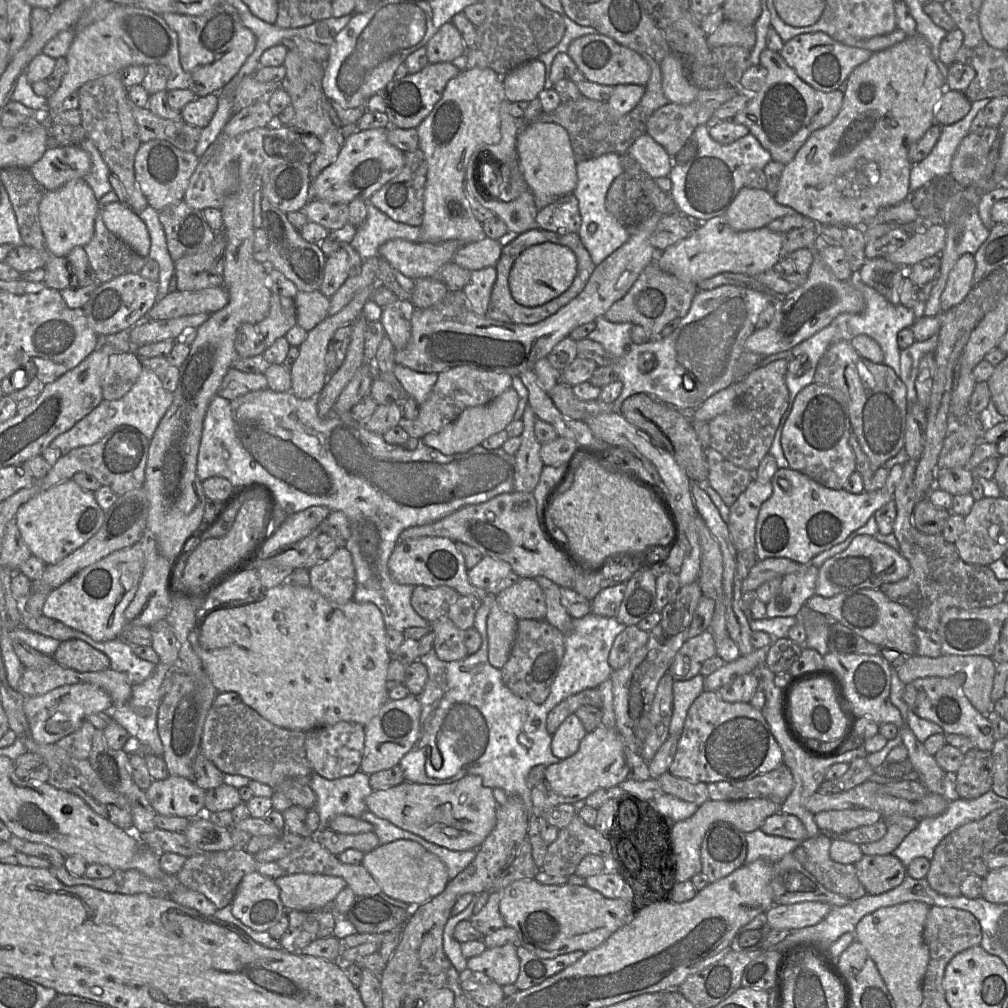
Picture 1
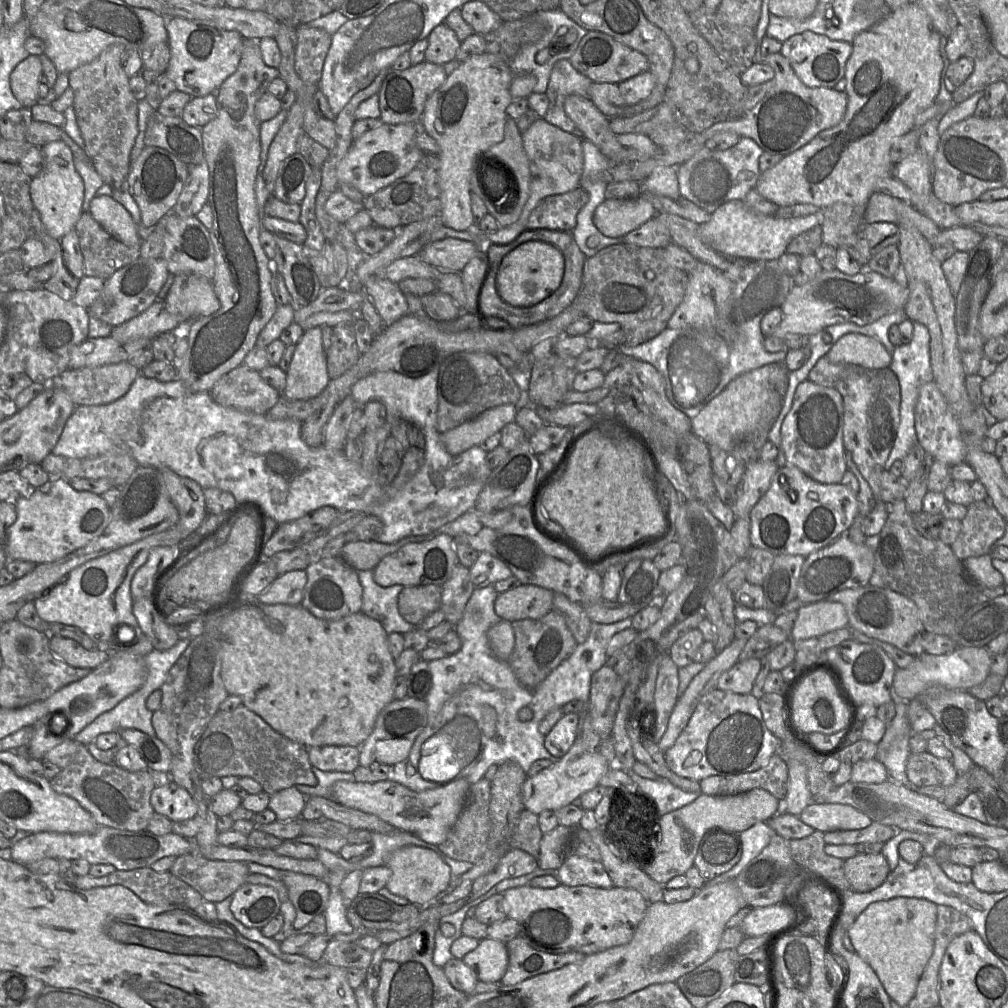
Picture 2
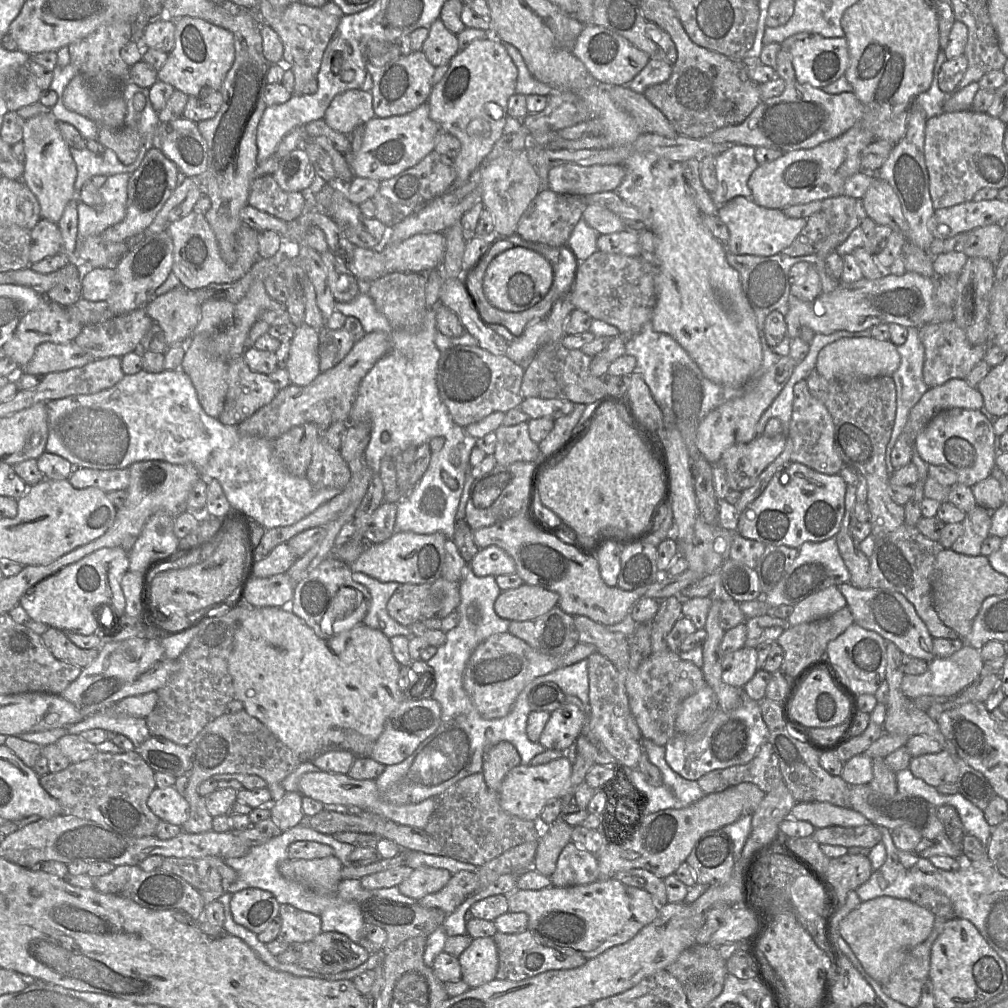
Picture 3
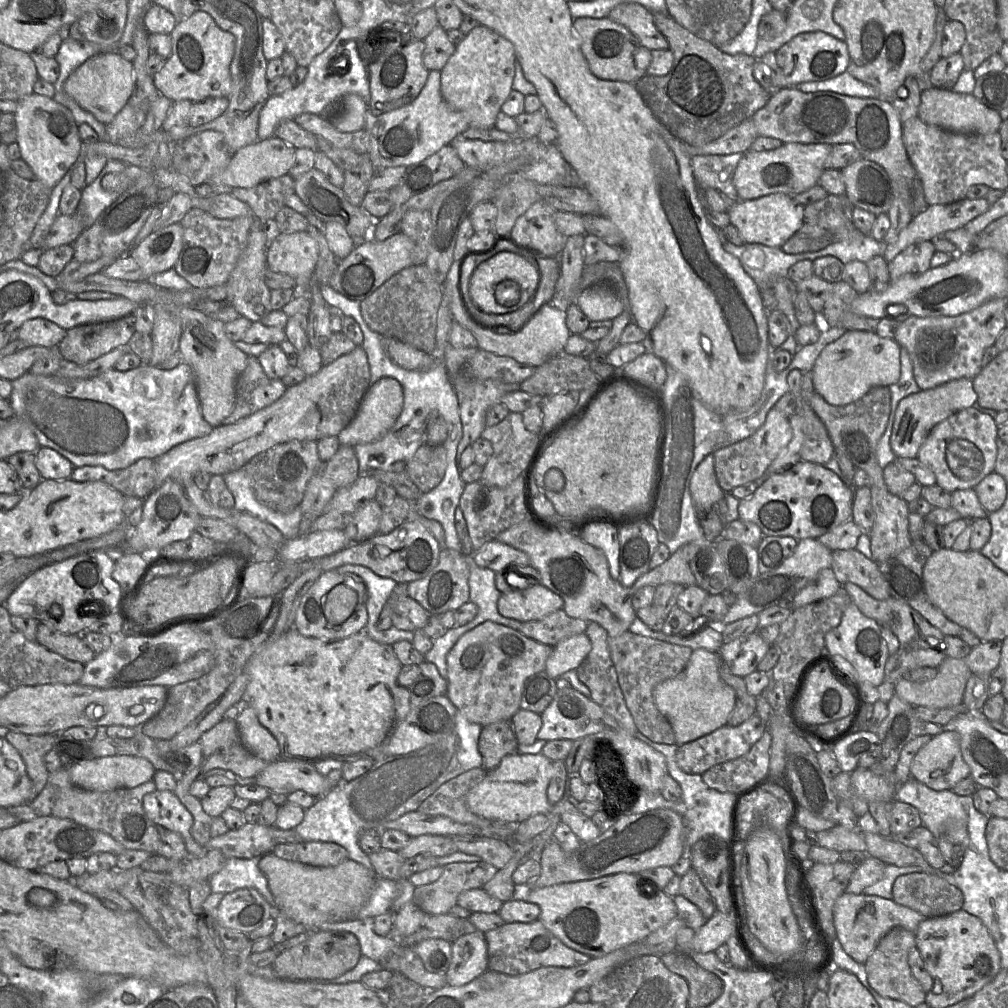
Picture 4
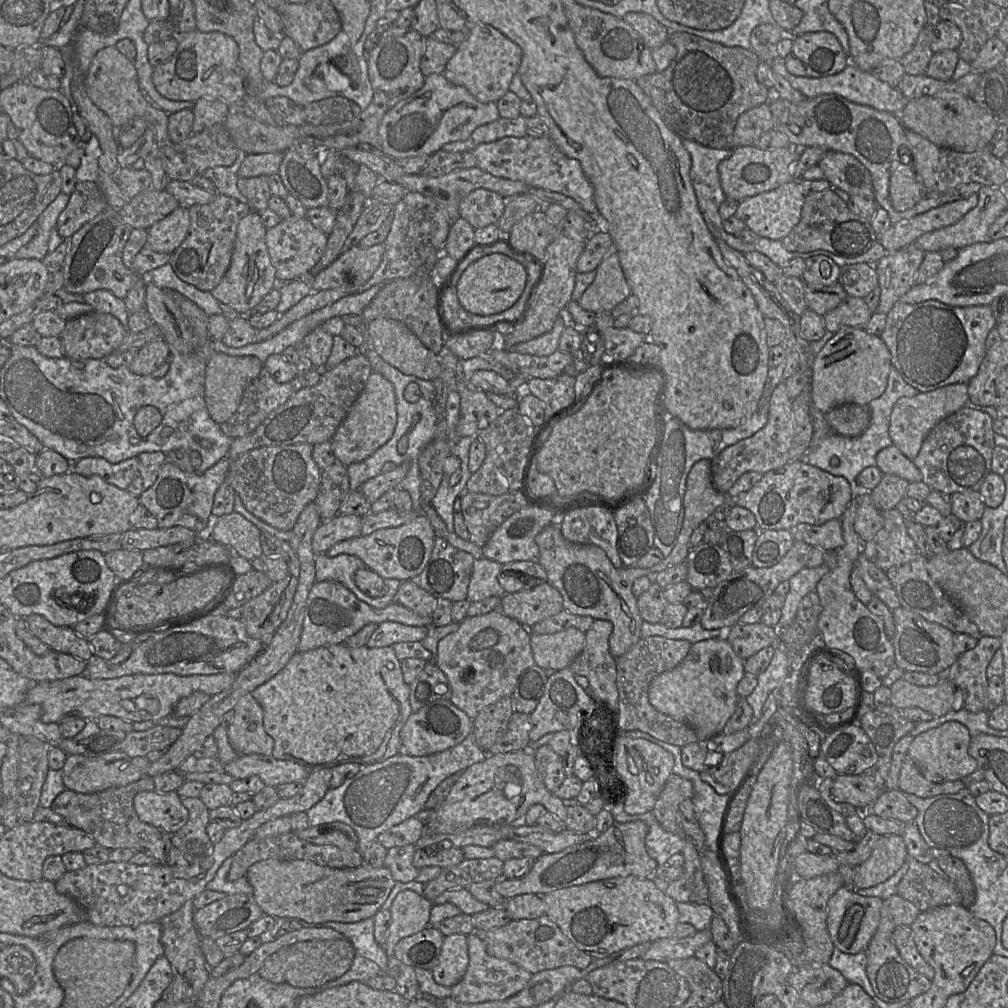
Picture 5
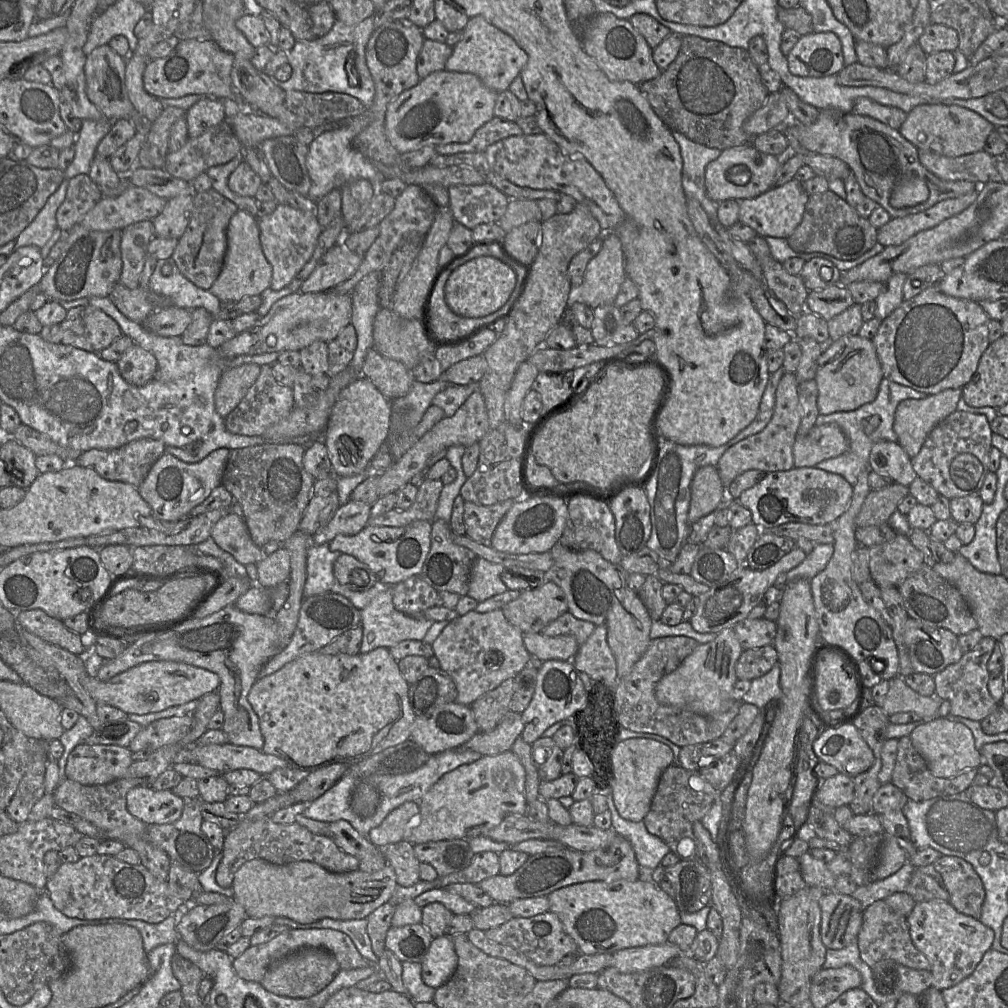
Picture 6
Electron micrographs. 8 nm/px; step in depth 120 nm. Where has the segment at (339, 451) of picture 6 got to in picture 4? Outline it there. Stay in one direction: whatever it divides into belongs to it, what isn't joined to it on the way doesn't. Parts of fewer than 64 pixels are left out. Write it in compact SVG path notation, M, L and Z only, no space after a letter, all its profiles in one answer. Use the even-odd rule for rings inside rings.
M384 377L372 384L366 392L353 420L338 434L340 445L355 447L381 439L395 424L403 407L403 389L400 383Z

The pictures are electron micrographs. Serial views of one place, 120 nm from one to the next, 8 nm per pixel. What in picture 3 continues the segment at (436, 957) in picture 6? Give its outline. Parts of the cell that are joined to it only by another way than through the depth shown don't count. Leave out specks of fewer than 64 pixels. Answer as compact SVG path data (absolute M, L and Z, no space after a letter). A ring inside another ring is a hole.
M493 937L473 938L457 958L461 965L461 980L470 988L496 978L498 951Z

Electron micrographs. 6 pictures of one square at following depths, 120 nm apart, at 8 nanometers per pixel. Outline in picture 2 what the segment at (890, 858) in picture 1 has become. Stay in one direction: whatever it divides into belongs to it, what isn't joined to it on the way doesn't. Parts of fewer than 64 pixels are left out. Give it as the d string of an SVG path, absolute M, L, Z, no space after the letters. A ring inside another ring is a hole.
M881 853L857 854L844 860L844 874L854 892L869 892L879 887L890 871Z

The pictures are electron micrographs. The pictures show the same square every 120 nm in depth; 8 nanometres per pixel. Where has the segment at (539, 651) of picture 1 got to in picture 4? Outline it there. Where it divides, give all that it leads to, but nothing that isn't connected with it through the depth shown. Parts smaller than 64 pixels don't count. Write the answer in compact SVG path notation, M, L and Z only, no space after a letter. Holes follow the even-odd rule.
M560 609L541 620L522 622L518 631L536 642L553 647L563 639L585 633L587 626L588 622L569 617Z

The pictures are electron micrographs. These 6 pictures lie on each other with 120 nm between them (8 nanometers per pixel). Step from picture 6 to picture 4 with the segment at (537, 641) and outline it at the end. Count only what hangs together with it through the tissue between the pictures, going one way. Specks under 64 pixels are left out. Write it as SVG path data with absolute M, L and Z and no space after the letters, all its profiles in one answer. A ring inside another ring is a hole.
M586 633L576 634L559 641L553 646L546 661L545 672L557 679L565 672L576 670L592 649Z

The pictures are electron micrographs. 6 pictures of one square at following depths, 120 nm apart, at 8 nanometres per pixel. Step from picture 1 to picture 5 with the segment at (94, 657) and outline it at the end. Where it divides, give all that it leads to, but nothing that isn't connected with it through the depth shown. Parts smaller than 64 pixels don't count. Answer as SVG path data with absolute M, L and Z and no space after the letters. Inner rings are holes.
M41 615L25 618L30 632L52 651L69 654L85 662L93 656L89 641L78 635L72 627L57 627Z

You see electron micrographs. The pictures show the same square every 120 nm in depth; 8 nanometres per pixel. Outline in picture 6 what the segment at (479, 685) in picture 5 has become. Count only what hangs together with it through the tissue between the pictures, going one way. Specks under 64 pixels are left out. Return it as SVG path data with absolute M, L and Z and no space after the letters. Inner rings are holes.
M501 609L485 613L472 610L448 622L431 645L440 668L456 685L456 702L470 706L503 681L515 678L530 660L530 654L523 643L523 636L518 628L506 620Z

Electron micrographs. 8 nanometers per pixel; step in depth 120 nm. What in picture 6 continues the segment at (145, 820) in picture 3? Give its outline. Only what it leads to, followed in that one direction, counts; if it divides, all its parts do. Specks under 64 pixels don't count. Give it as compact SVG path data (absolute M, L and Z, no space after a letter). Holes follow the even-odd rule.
M121 778L101 785L83 785L71 779L62 779L54 790L55 806L68 812L74 813L96 826L104 839L122 842L126 847L134 849L139 857L140 863L146 867L150 873L160 880L167 880L170 858L167 853L147 841L147 825L129 813L126 807L127 792L137 786L149 786L141 780Z

